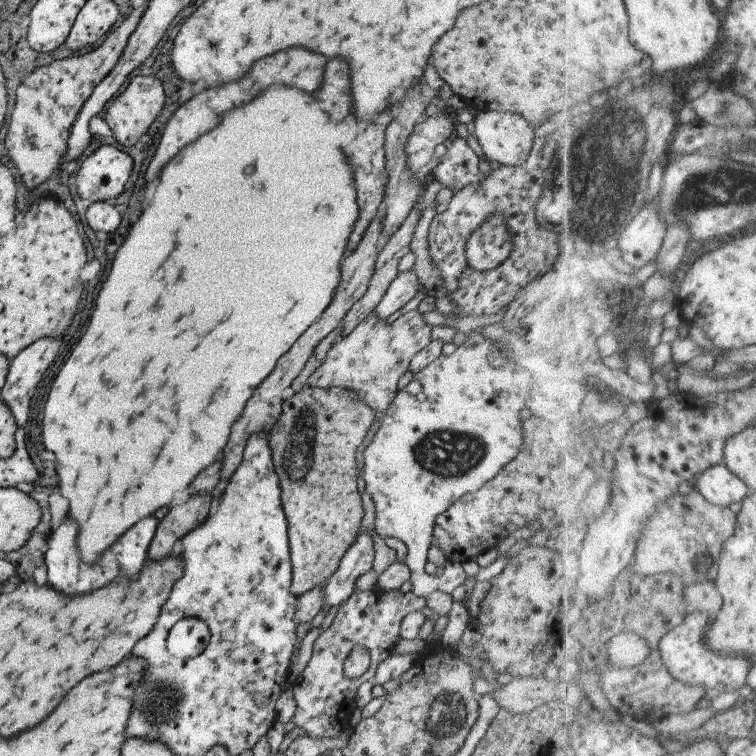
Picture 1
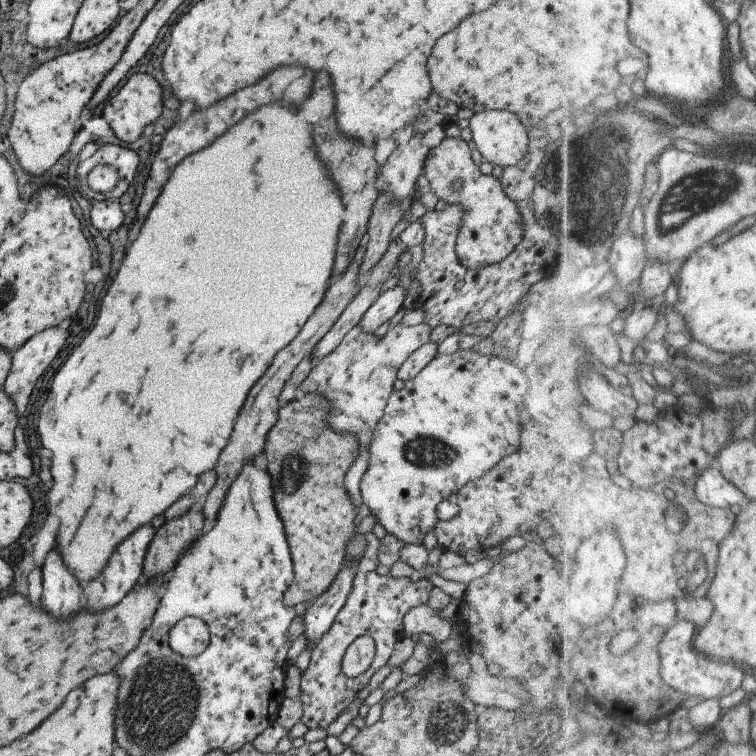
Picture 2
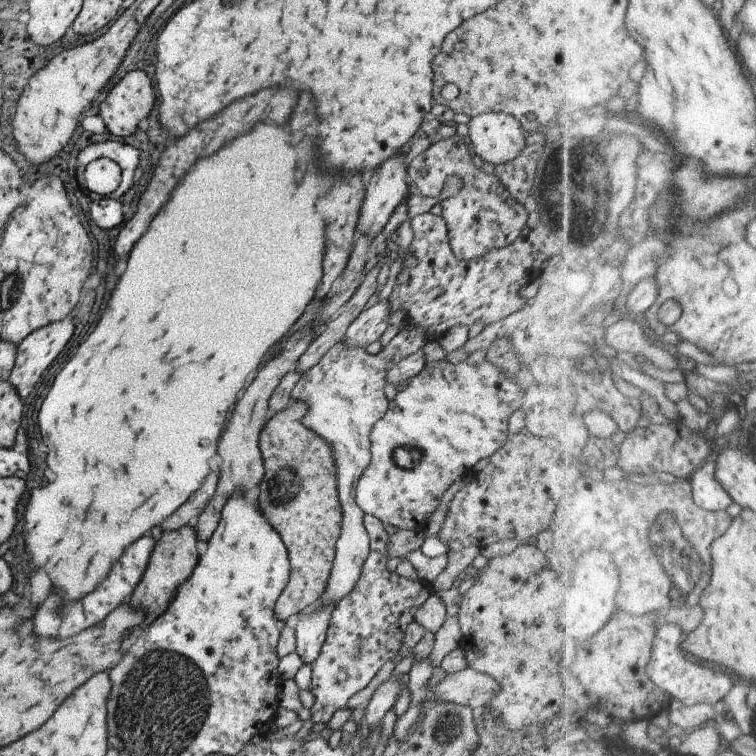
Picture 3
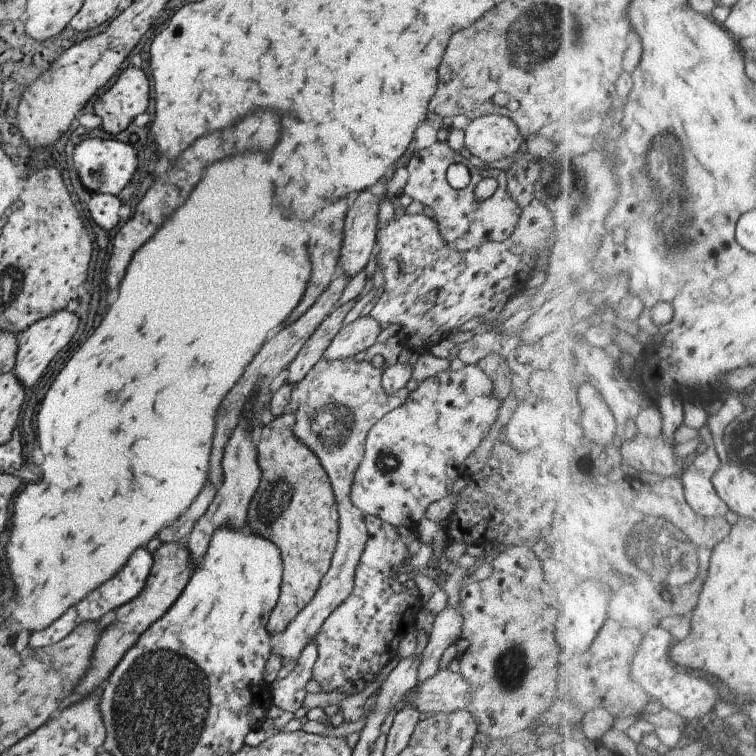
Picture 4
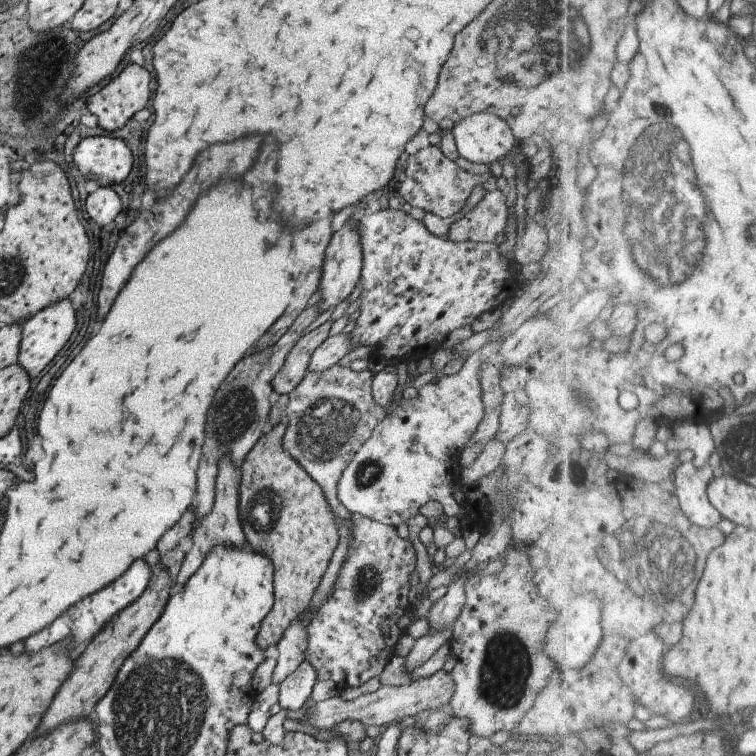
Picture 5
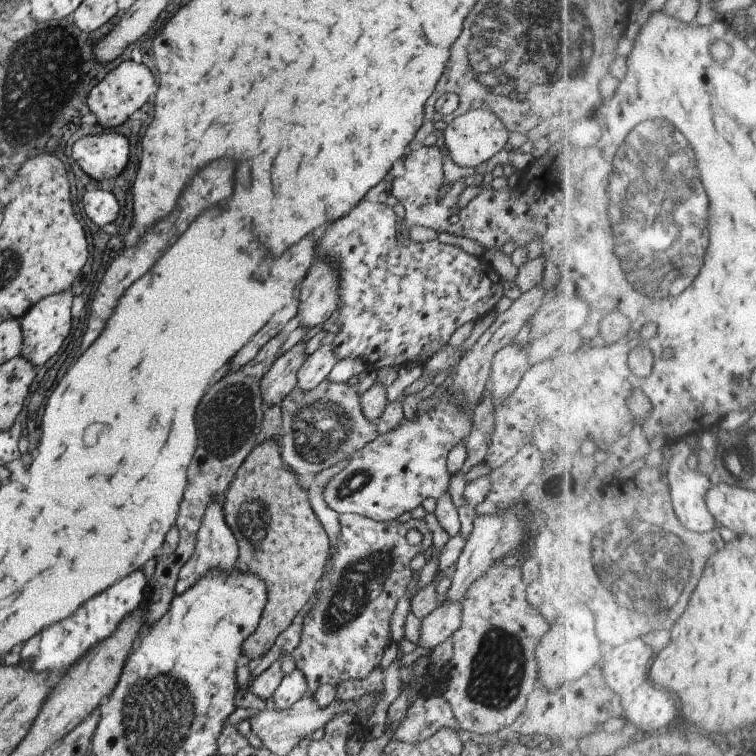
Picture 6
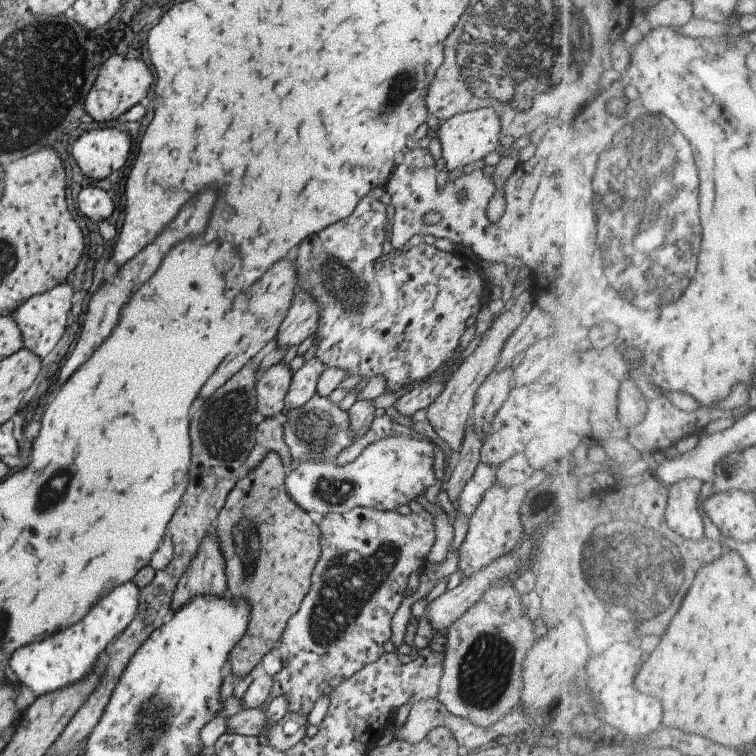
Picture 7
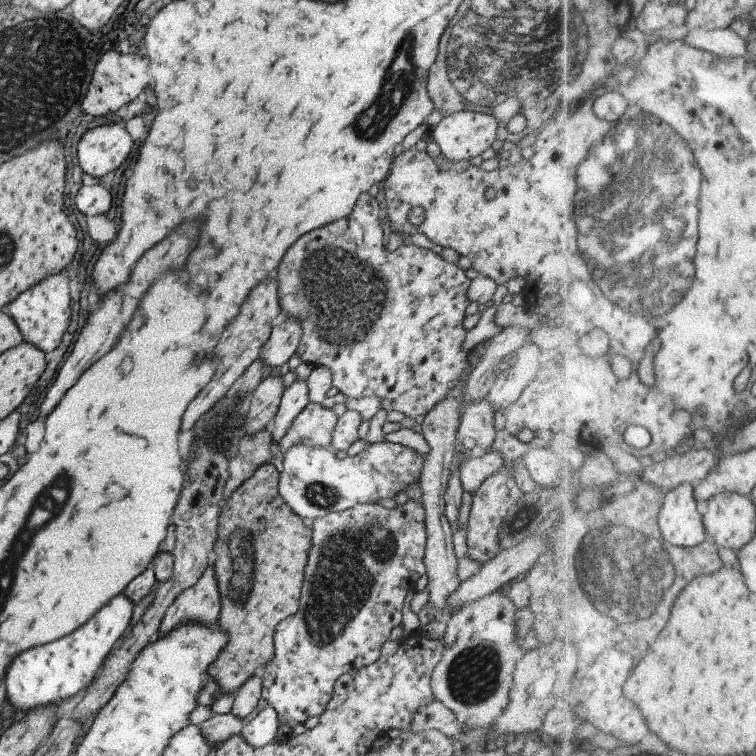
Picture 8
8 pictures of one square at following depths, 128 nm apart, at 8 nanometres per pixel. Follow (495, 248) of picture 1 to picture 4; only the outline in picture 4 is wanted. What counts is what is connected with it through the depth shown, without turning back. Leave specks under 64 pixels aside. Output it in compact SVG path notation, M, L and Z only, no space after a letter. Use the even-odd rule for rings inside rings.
M436 141L428 148L415 151L408 162L407 170L409 178L404 193L434 210L434 220L442 238L456 252L478 248L485 242L502 242L512 236L522 210L508 193L507 176L502 169L477 169L460 152L451 149L447 141ZM460 162L468 167L471 180L465 188L455 189L446 180L446 170L451 164ZM484 178L494 178L498 187L488 199L477 201L474 190Z

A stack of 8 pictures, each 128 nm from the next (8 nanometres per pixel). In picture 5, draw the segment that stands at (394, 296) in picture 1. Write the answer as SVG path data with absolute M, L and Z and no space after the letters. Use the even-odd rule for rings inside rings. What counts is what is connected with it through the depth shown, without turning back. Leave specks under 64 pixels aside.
M341 332L324 340L314 351L308 364L308 371L324 372L339 363L346 354L350 354L354 350L350 335L350 333Z

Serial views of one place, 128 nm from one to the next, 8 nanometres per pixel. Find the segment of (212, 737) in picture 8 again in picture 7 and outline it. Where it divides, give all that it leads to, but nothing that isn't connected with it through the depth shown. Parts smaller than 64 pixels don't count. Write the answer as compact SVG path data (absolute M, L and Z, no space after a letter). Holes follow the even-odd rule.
M246 708L243 711L228 717L227 730L232 733L246 736L268 736L268 744L278 752L288 752L294 748L302 738L306 737L309 723L309 714L287 712L276 724L268 724L266 714L261 708Z

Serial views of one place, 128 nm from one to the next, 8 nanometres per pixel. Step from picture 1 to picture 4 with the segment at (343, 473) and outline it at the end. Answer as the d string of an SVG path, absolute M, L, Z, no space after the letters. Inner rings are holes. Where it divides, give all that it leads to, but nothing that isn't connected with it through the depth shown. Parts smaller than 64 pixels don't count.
M289 410L262 428L260 442L256 446L258 466L262 468L262 478L256 494L252 497L247 514L249 530L258 536L268 538L280 548L284 566L280 594L266 625L266 630L270 635L285 631L290 622L316 596L322 577L330 568L339 534L339 512L330 478L326 470L322 468L318 456L294 436L295 422L296 416Z

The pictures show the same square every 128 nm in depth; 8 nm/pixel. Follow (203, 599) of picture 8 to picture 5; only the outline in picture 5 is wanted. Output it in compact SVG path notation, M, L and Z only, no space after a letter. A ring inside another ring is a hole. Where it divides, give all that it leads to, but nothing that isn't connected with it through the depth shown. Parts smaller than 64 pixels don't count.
M228 453L219 463L218 478L216 479L216 496L212 508L191 532L192 549L186 553L182 566L178 571L176 584L184 586L194 572L201 567L206 555L216 544L232 544L235 548L242 548L247 542L244 531L242 530L241 517L238 516L238 488L242 484L242 470L234 460L228 458Z

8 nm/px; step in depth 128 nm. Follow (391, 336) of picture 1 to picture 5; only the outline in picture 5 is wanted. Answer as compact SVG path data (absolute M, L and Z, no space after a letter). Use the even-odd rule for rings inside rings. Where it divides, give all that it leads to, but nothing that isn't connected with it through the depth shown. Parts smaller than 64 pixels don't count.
M339 363L324 370L324 372L308 371L302 382L298 384L292 392L289 392L287 399L287 407L284 416L288 428L284 433L283 445L284 452L290 454L292 459L296 460L312 480L321 486L326 500L330 507L335 512L345 525L350 530L350 540L352 540L352 512L344 508L344 504L338 500L338 480L342 478L342 473L346 466L350 464L350 459L360 450L362 444L370 438L370 434L375 426L378 426L382 419L388 414L388 409L392 405L378 406L374 396L372 396L372 383L374 374L370 369L361 372L356 372L350 366L340 366ZM316 610L312 611L308 617L304 613L302 612L299 618L293 620L276 644L278 659L272 673L272 684L282 684L305 661L304 652L308 646L306 628L312 622L312 616L316 614Z

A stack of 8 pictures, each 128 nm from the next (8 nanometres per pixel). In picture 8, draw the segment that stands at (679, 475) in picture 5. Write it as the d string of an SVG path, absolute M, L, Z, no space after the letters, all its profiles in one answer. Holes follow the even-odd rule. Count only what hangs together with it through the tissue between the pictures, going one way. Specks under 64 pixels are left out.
M684 484L666 491L667 497L659 516L659 526L664 538L671 544L682 548L694 548L706 543L705 516L698 512L696 485Z

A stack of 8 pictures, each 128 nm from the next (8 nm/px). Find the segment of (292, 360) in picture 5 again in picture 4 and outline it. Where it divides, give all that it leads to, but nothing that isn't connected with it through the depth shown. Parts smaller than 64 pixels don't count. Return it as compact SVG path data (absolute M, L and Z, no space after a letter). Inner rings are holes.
M354 299L348 301L334 309L330 316L318 325L316 332L304 343L300 352L294 357L294 362L288 366L288 378L285 382L294 385L308 374L314 364L323 357L332 339L342 330L343 320L354 305Z

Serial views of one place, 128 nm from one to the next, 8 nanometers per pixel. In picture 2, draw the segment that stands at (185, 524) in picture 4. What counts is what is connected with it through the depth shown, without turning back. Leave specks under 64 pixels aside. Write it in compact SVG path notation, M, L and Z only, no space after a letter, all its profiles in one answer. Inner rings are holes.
M214 470L202 474L198 480L198 484L196 484L186 496L182 496L182 500L178 500L174 506L170 506L170 508L166 510L166 521L182 517L187 511L198 510L201 512L208 494L216 485L216 482L217 474Z

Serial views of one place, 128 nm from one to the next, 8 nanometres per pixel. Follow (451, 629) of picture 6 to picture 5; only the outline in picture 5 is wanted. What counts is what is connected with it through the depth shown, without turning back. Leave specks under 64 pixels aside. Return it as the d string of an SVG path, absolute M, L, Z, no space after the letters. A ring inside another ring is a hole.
M430 627L428 634L417 639L412 650L404 657L408 675L413 678L414 670L429 660L440 646L450 641L451 637L450 628L434 630Z

